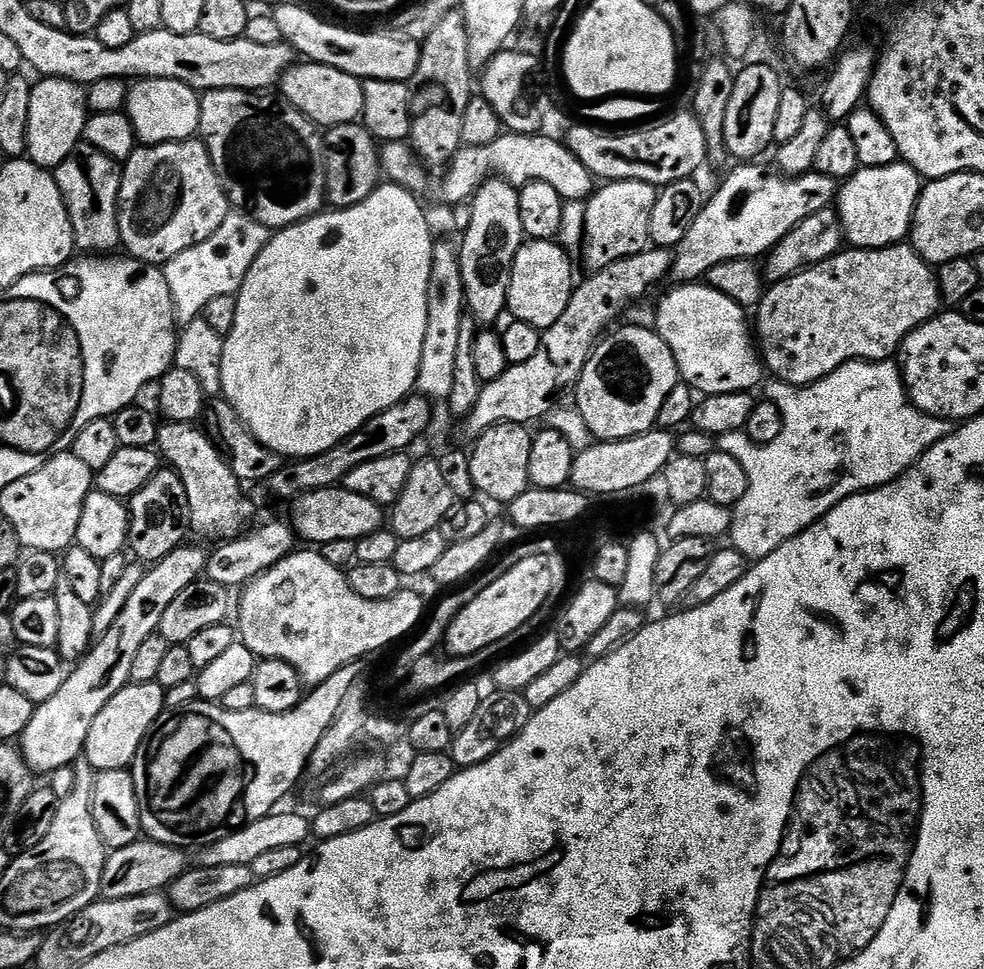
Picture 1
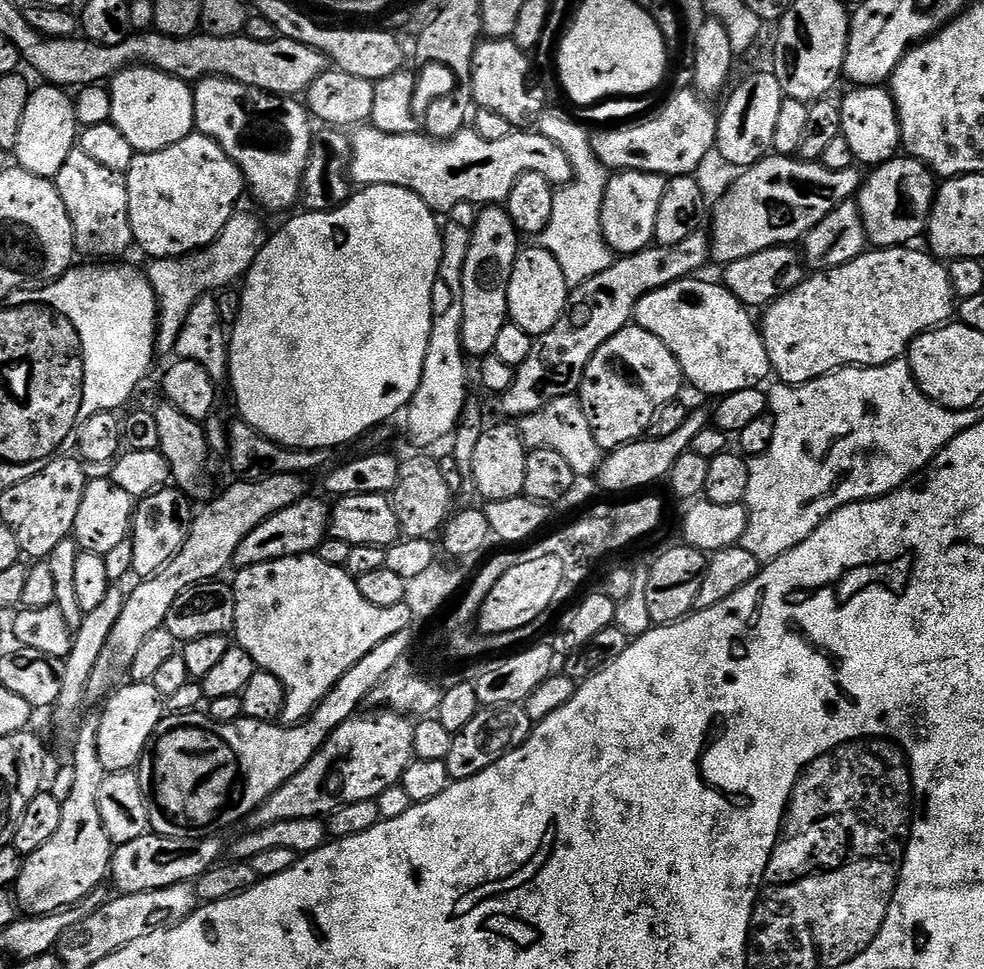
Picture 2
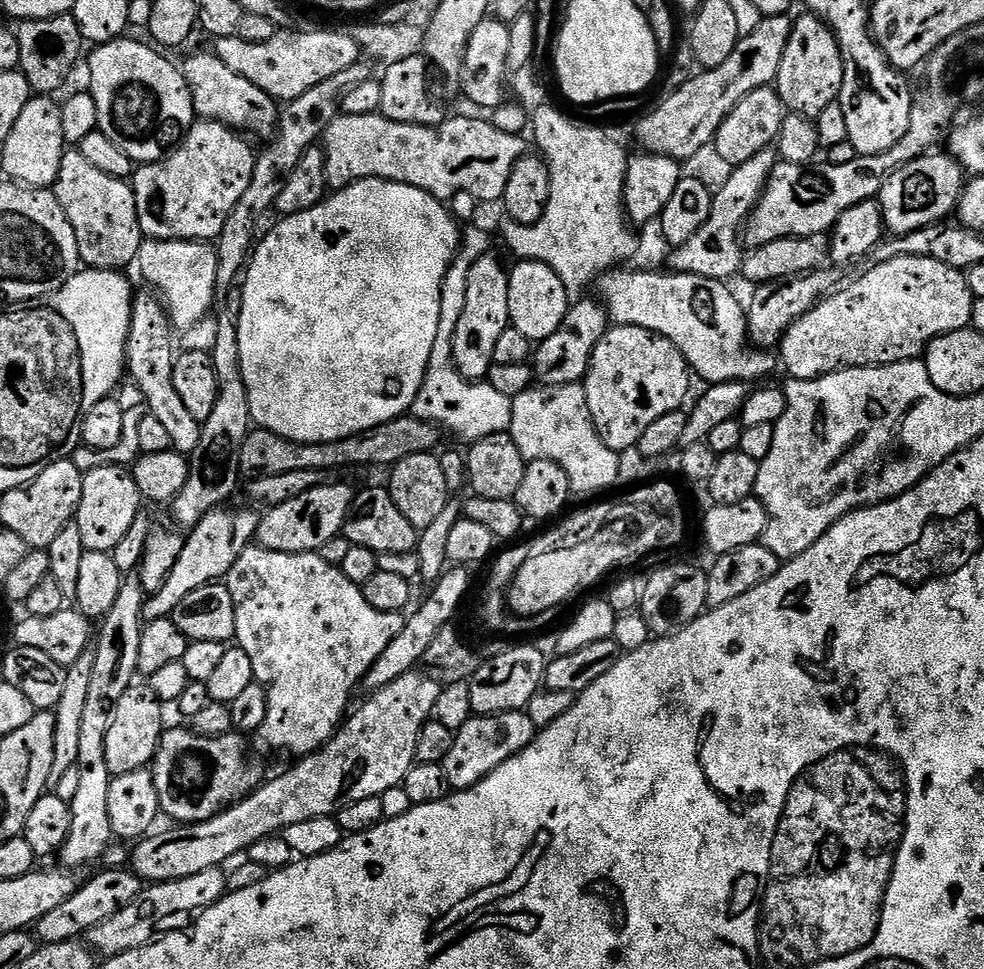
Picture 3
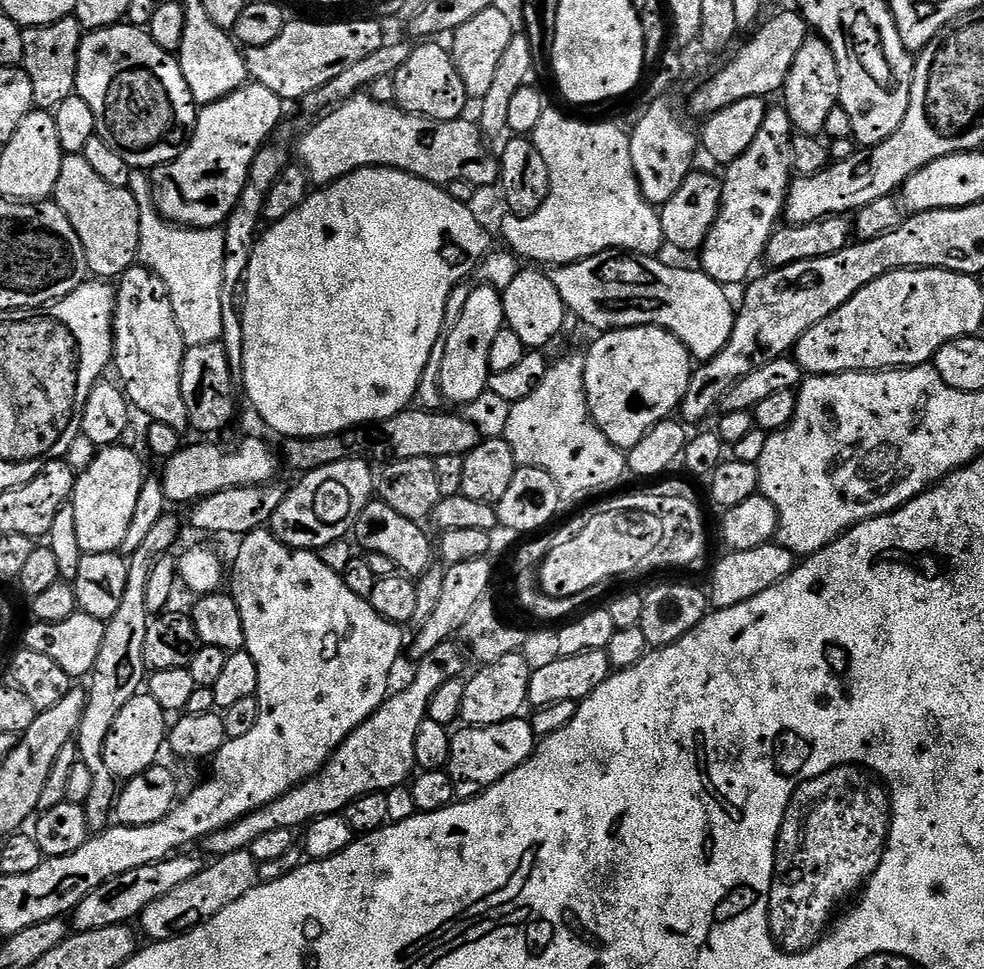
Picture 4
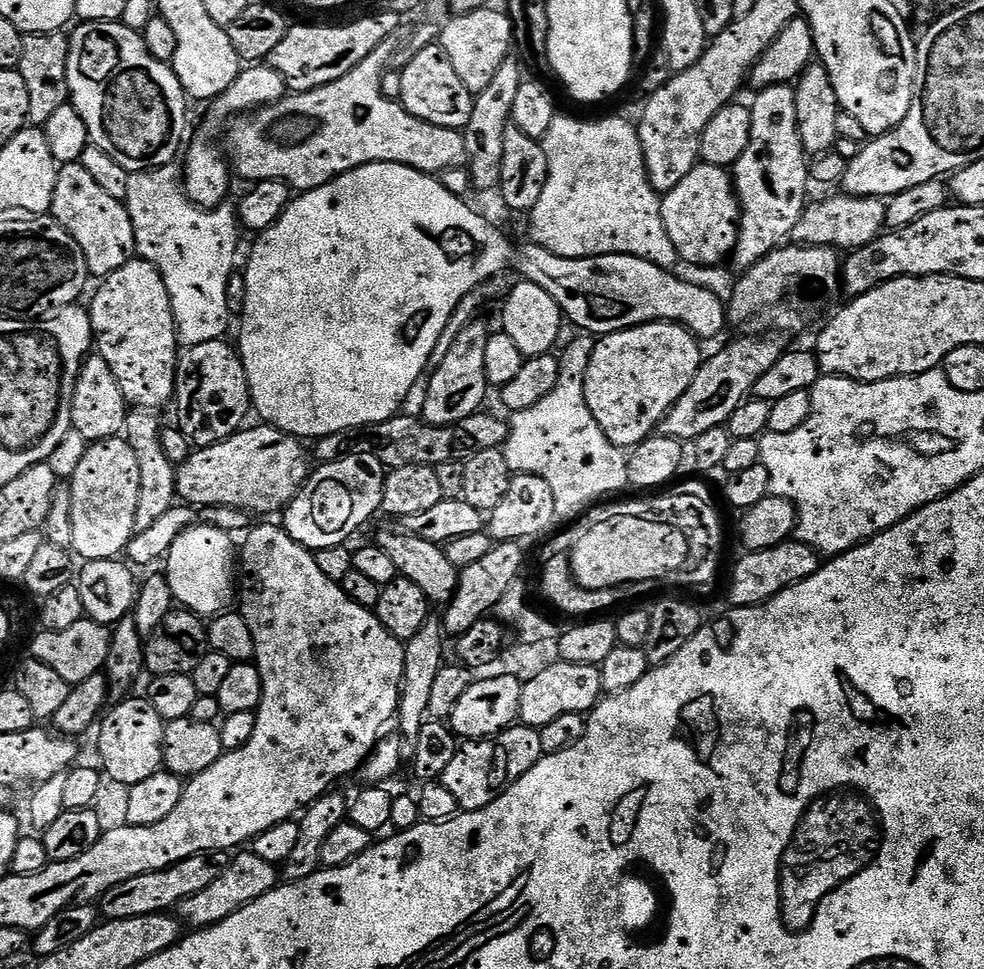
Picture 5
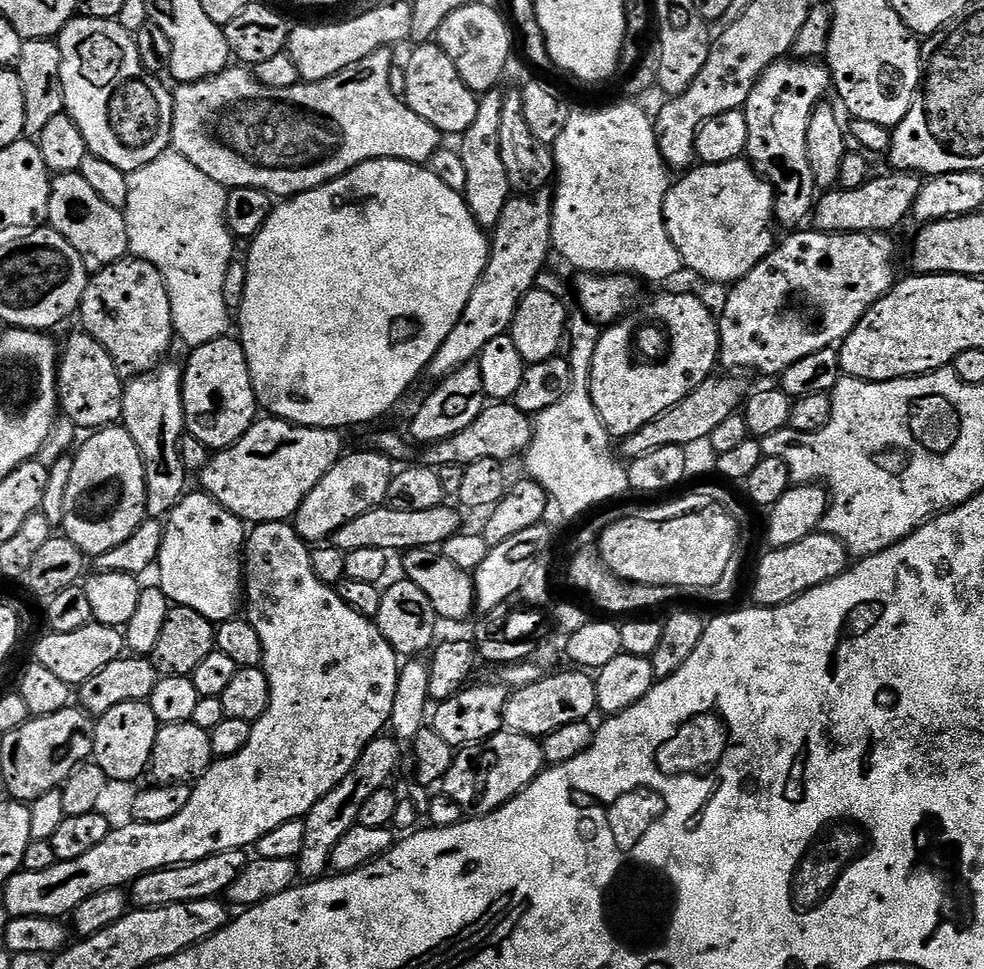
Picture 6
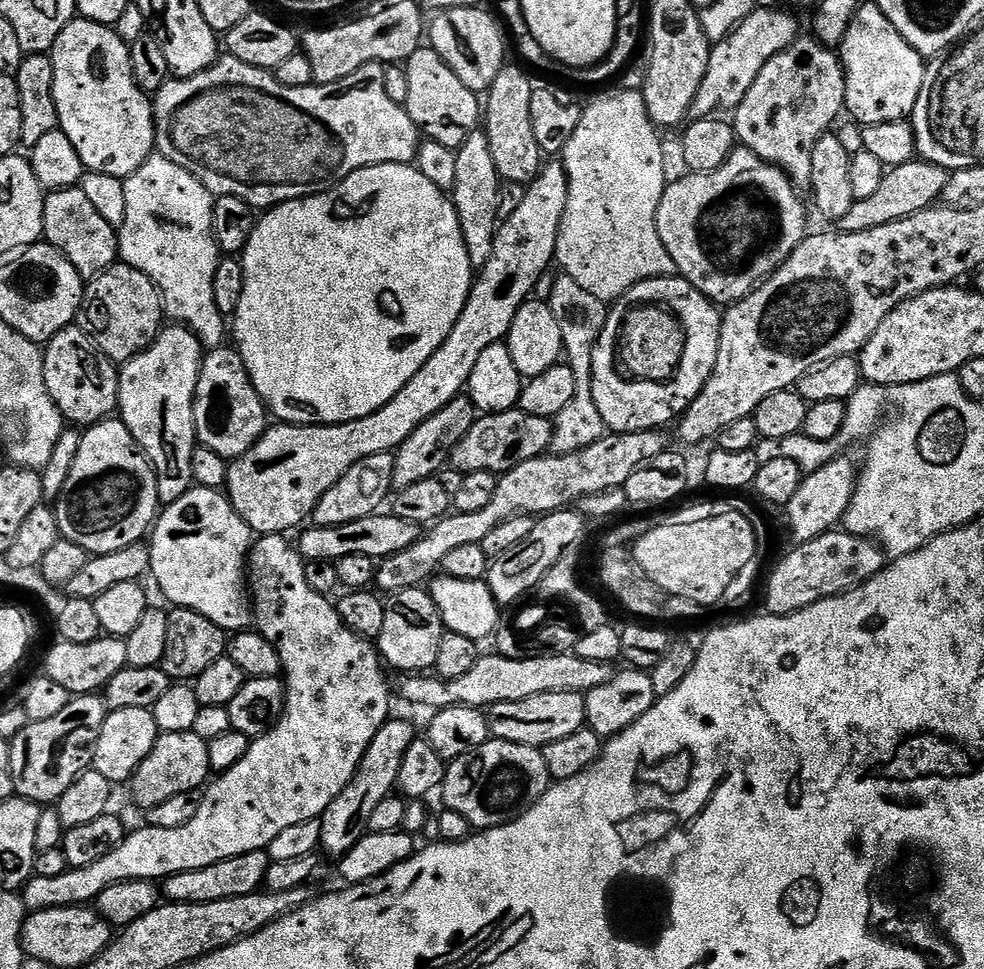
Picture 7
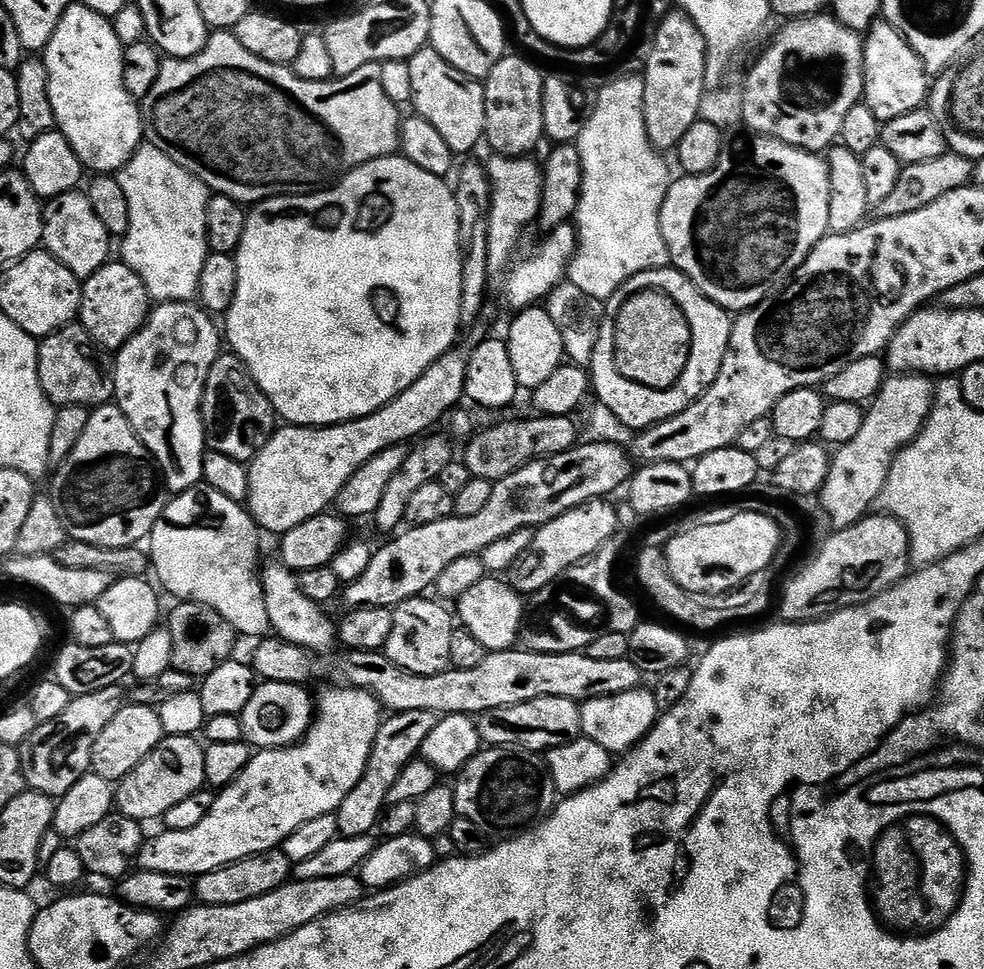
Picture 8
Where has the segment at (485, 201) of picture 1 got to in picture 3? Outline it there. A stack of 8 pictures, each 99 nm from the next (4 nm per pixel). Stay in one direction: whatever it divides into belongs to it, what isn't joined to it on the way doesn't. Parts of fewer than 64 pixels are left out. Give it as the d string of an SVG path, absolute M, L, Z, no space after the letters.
M496 254L478 258L470 270L470 282L466 282L466 307L462 318L458 318L458 327L454 329L454 354L452 361L456 369L466 380L480 382L487 377L492 368L494 350L498 346L498 337L502 330L510 326L510 286L507 267L500 265Z

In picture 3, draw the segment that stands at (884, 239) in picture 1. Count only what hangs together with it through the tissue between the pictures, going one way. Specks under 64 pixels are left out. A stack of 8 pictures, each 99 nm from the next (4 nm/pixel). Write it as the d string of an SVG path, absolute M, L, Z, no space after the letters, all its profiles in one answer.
M925 154L914 162L894 170L880 188L878 203L884 227L893 237L905 236L923 228L939 225L948 215L957 211L960 195L964 192L966 173L947 155Z

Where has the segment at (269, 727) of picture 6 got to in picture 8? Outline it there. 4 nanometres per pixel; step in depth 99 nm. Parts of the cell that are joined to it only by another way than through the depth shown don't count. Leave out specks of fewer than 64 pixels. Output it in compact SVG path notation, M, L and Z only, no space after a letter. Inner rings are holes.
M265 563L262 568L260 585L264 591L266 614L270 614L270 629L279 639L307 648L313 654L327 653L337 647L336 624L327 616L325 609L306 594L302 594L300 578L282 563ZM343 686L325 687L325 692L318 696L318 711L308 733L289 748L269 748L260 750L252 761L238 774L233 784L219 789L216 801L210 806L210 814L190 830L177 832L161 831L161 836L145 839L140 848L138 864L145 872L162 874L182 874L195 878L215 868L238 862L247 856L262 854L271 848L280 848L298 826L322 818L322 814L333 814L342 806L346 794L358 786L368 768L368 759L374 746L374 738L382 723L382 705L375 696L361 688Z

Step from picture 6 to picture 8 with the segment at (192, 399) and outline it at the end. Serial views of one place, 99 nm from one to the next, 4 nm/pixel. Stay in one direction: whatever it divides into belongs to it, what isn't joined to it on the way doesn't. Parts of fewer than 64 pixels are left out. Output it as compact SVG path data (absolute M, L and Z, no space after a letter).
M221 354L210 366L204 397L200 403L204 419L204 442L211 451L235 460L250 462L270 442L278 427L278 417L266 394L235 354Z

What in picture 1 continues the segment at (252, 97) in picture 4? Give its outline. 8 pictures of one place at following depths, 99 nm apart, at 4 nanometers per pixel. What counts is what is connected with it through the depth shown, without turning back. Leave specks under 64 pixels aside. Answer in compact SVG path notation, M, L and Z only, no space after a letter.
M193 138L190 140L181 140L179 144L150 144L137 147L136 151L130 154L130 158L123 161L122 164L117 210L118 230L120 231L120 242L123 251L134 260L141 260L147 264L162 266L170 258L182 254L182 250L190 250L190 246L194 246L198 242L206 242L206 238L210 238L210 234L214 234L214 230L218 230L218 226L222 226L222 222L229 214L230 205L228 202L228 195L224 193L224 187L218 178L218 174L214 170L214 166L210 162L210 154L206 150L203 140Z

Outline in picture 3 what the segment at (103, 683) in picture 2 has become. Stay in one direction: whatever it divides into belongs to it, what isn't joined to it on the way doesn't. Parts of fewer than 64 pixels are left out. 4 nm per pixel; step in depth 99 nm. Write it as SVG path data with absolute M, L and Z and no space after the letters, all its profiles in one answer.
M221 506L210 510L210 514L206 514L206 518L202 518L202 522L187 533L182 554L178 554L178 562L174 562L174 570L170 570L170 578L166 578L162 590L151 593L144 601L145 621L171 617L178 602L182 602L190 590L223 581L234 562L238 562L240 555L255 541L260 516L248 506L240 509L232 507Z

